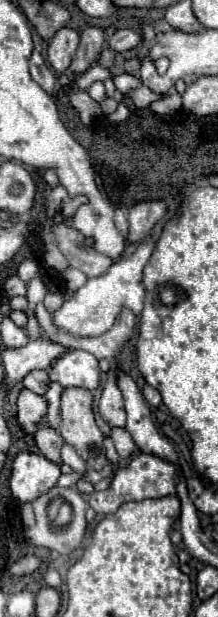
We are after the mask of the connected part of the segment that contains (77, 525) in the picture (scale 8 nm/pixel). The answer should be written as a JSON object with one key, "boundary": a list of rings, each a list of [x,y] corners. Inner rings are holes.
{"boundary":[[[52,487],[48,493],[44,493],[42,497],[38,497],[38,501],[32,503],[32,509],[36,515],[36,525],[30,531],[34,545],[56,551],[60,555],[68,555],[80,547],[84,533],[86,533],[86,517],[84,517],[86,501],[82,499],[82,495],[76,489]],[[56,497],[62,497],[72,505],[72,521],[62,529],[52,527],[48,521],[48,515],[46,515],[48,503]]]}

